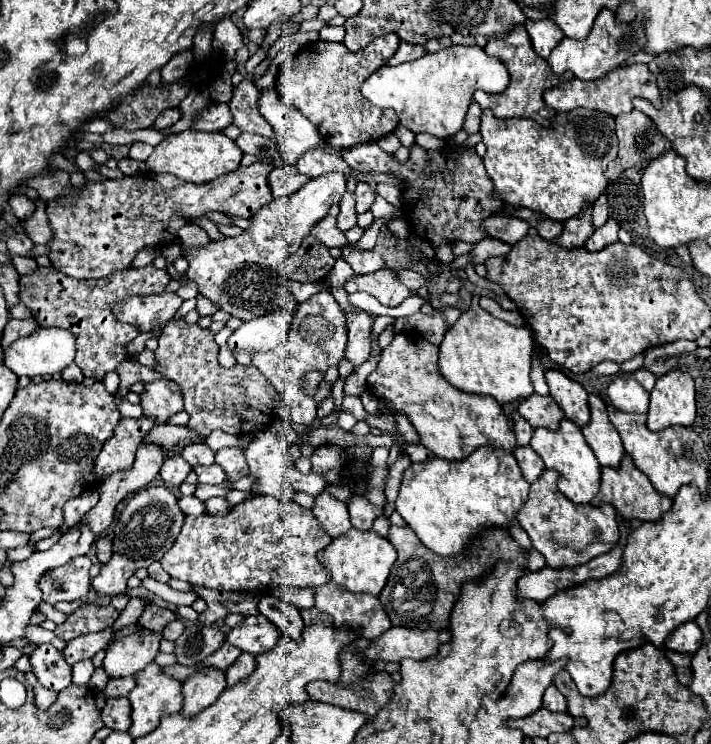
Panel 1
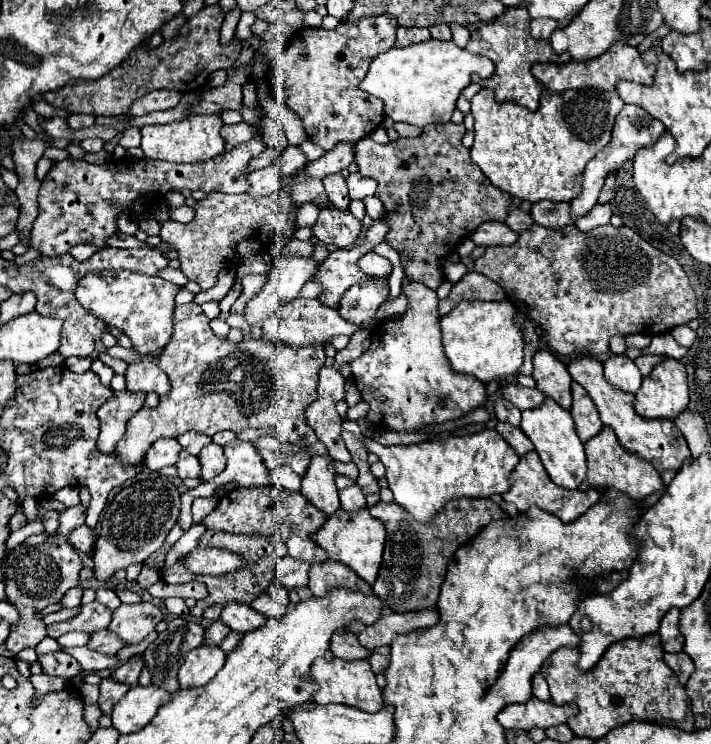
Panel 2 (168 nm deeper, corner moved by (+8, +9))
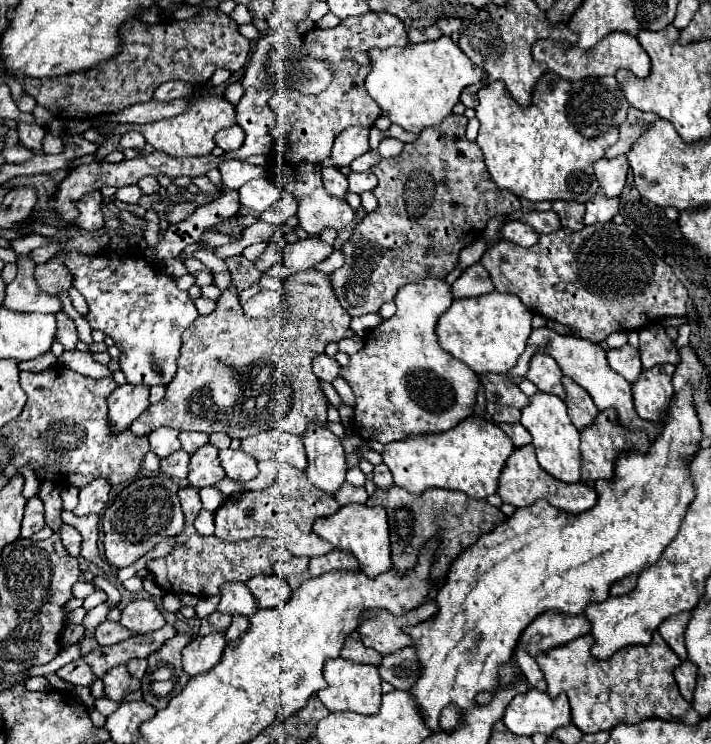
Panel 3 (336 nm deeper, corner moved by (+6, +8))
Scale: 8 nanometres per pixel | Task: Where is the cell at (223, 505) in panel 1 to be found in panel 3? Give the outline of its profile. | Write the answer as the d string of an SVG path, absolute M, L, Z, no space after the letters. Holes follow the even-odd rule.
M193 487L179 489L179 501L181 501L185 521L187 521L185 531L181 535L177 535L175 549L167 557L147 563L147 569L151 569L155 573L155 583L161 589L165 589L169 593L191 593L197 597L219 597L221 587L225 583L229 583L229 581L245 583L257 575L271 575L277 559L291 557L291 553L287 553L287 549L281 545L281 541L269 539L269 537L253 537L253 539L247 539L241 543L223 543L215 535L203 537L193 527L195 517L203 509L197 489L193 489Z

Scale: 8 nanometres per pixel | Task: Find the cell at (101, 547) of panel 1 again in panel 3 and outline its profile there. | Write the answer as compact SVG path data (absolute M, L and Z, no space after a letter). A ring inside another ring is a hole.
M63 525L61 527L61 539L63 539L63 545L65 549L73 555L73 557L79 557L81 555L81 533L77 529L73 529L71 525Z

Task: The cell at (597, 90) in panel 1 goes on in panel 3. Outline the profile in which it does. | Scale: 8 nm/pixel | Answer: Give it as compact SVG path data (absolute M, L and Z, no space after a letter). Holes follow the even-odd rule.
M611 33L609 37L605 37L605 41L601 41L601 45L595 45L589 51L583 51L579 47L567 47L557 41L535 41L531 53L537 63L545 63L555 75L563 77L565 81L577 81L585 77L607 77L615 75L619 69L627 69L643 79L651 71L649 55L639 45L639 41L629 37L627 33Z

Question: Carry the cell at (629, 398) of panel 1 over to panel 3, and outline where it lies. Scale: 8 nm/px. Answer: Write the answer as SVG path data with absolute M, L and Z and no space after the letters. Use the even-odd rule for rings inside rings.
M623 345L619 349L609 349L607 361L613 371L623 375L629 383L635 383L641 375L641 361L639 361L639 351L633 349L631 345Z

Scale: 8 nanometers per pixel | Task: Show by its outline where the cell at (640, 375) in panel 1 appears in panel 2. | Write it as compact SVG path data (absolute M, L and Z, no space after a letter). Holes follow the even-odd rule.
M647 354L647 356L639 356L639 358L635 360L635 364L639 366L641 374L643 374L643 376L647 376L647 374L651 372L651 368L653 368L655 364L663 362L665 358L667 358L667 356L651 356L651 354Z

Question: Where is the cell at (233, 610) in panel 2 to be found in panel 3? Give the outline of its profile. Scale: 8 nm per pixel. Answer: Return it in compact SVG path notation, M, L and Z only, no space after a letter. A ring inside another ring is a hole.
M229 583L221 589L219 611L233 617L235 615L251 617L257 611L257 601L253 601L253 595L245 587L245 583Z

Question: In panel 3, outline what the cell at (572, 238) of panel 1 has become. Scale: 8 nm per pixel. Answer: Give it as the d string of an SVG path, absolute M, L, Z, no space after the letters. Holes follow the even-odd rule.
M629 107L629 113L627 113L625 123L619 127L619 141L605 151L605 157L607 157L607 159L613 159L613 157L619 157L619 155L627 155L627 153L631 151L633 143L635 143L655 121L657 121L657 115L655 115L655 113L645 113L645 111L639 111L639 109L635 109L635 107Z

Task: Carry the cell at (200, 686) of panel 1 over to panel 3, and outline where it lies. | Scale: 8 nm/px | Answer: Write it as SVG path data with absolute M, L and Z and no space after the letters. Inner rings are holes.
M211 633L209 637L195 637L185 649L183 649L183 669L191 677L207 673L213 669L223 655L225 649L225 637L223 633Z

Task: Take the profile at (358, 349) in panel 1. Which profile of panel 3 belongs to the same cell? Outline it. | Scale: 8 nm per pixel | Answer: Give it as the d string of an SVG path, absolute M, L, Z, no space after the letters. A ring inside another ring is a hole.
M449 115L443 123L423 129L423 133L413 143L407 143L397 157L381 159L371 167L371 173L379 179L373 189L379 207L373 213L367 213L367 217L357 225L351 239L343 245L345 265L331 275L335 295L351 317L377 313L379 307L385 301L391 301L405 283L419 283L427 277L445 279L445 275L457 267L459 251L481 237L489 219L497 215L513 215L521 209L521 203L513 193L499 191L493 185L485 169L481 149L467 141L465 127L465 115Z

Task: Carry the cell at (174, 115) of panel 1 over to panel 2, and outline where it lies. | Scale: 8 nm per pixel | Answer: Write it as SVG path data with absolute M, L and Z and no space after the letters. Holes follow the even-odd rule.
M155 90L149 92L147 96L139 98L135 104L131 104L129 108L129 116L143 116L149 112L157 112L157 110L169 110L175 108L181 100L181 94L175 90Z

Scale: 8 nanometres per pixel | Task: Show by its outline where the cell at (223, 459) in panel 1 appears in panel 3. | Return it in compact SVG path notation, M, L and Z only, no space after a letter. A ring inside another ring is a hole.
M207 443L205 447L197 449L191 455L191 463L189 463L189 485L191 487L207 487L207 485L215 485L217 481L221 481L225 477L225 471L221 467L219 461L219 449L213 447L211 443Z

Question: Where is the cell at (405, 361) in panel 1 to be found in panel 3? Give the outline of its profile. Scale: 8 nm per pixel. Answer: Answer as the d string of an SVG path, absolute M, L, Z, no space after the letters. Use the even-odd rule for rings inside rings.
M421 281L403 285L395 295L397 313L383 321L369 337L361 351L351 355L351 361L345 369L341 369L341 377L351 385L355 393L355 425L363 439L377 439L381 443L401 441L409 435L423 433L441 433L455 427L459 421L473 413L475 395L479 389L479 377L459 359L445 353L435 335L435 325L439 317L453 303L451 287L445 281Z

